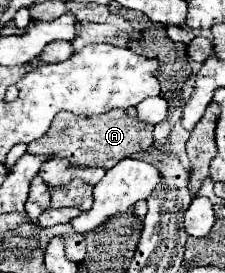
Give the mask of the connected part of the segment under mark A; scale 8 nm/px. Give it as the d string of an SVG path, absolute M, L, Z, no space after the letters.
M134 108L126 110L110 110L108 114L100 114L96 118L80 118L72 112L58 112L52 120L50 130L28 144L28 154L34 156L48 156L48 158L68 158L70 166L102 166L110 168L118 160L128 158L136 152L148 150L152 146L152 124L140 122L136 118Z

